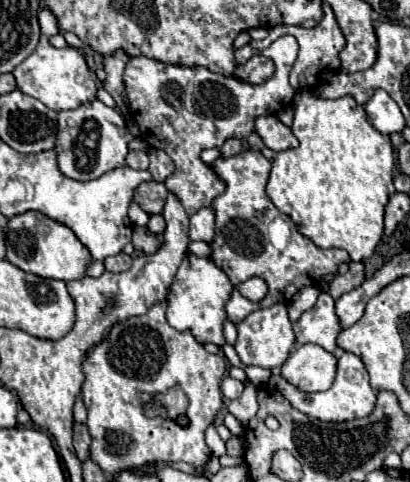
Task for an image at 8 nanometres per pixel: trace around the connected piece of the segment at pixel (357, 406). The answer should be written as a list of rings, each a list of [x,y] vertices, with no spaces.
[[[343,352],[343,356],[339,358],[335,382],[333,382],[333,386],[327,392],[317,392],[317,394],[299,392],[291,384],[287,384],[287,380],[283,380],[281,374],[271,376],[269,384],[273,388],[277,388],[291,402],[293,408],[297,408],[299,412],[307,414],[309,418],[317,418],[317,420],[323,420],[323,422],[345,422],[345,420],[365,418],[365,416],[369,416],[373,412],[375,400],[377,400],[377,390],[371,388],[369,374],[367,374],[361,358],[355,356],[355,354],[351,354],[351,352]]]

